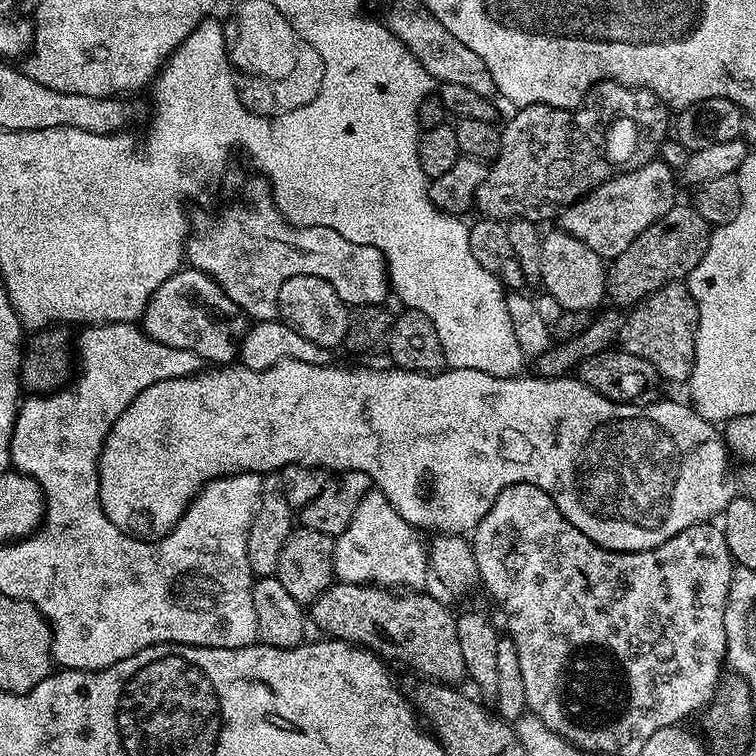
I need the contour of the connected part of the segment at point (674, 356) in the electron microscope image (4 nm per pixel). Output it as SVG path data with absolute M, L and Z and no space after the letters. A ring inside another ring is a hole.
M673 282L654 290L627 313L622 333L623 351L642 358L654 366L659 379L673 380L683 385L692 376L696 361L696 331L698 330L698 310L690 294L687 283Z

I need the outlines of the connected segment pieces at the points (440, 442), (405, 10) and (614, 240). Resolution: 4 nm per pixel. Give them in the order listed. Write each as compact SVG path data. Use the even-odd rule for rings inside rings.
M283 360L266 370L250 370L236 362L231 366L212 366L190 376L170 378L166 382L154 382L154 386L146 386L126 410L114 422L110 434L104 443L100 455L100 505L127 536L135 536L138 540L158 540L171 530L184 516L188 503L200 493L205 484L219 480L221 476L237 476L243 472L279 473L281 468L291 464L301 464L307 468L322 468L333 473L361 472L371 478L379 492L406 518L406 522L417 530L433 528L436 534L459 536L471 533L473 528L482 522L482 518L494 506L498 494L515 484L533 484L542 489L558 506L558 510L577 528L586 534L600 548L608 548L611 552L641 552L656 548L662 542L674 538L682 530L695 524L703 524L719 517L724 508L738 494L736 476L728 469L730 453L721 429L704 420L697 414L696 409L687 403L679 404L676 400L660 400L657 404L640 404L644 402L617 402L606 399L602 394L590 390L578 378L559 376L553 380L538 377L534 374L524 376L491 376L482 370L462 370L448 368L435 374L423 372L408 372L404 368L388 366L385 372L376 368L332 368L331 363L311 364L297 360ZM424 479L432 479L432 493L424 496L420 487Z
M400 4L389 12L384 22L391 32L407 46L411 54L421 62L430 79L440 84L458 82L458 86L467 86L470 90L474 90L474 94L485 98L491 97L496 92L494 78L486 62L483 62L474 50L458 42L458 38L450 34L425 9L412 10L408 5Z
M659 158L651 160L649 164L638 166L633 172L622 172L613 180L599 184L581 200L576 200L562 209L558 217L559 231L578 238L578 242L586 242L586 246L590 246L594 254L603 256L605 261L611 262L618 254L622 254L622 250L626 250L626 246L630 246L630 242L634 242L634 238L638 238L638 234L642 234L642 230L646 230L646 226L658 222L658 218L662 218L662 214L666 214L669 208L677 203L676 184L672 181L672 176L673 169Z

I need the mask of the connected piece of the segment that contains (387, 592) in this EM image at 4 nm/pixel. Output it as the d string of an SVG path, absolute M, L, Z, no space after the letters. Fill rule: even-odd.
M333 582L324 593L310 605L310 620L321 628L325 637L334 640L345 640L348 644L359 644L368 649L370 652L375 652L381 658L387 658L389 661L401 660L404 664L409 664L416 672L421 672L421 677L427 678L429 681L437 684L447 684L449 686L459 685L459 680L462 681L466 676L466 662L462 658L462 649L458 643L458 626L456 625L457 613L451 612L446 605L440 600L435 600L432 596L427 596L424 590L393 590L388 586L377 586L374 584L342 584Z

